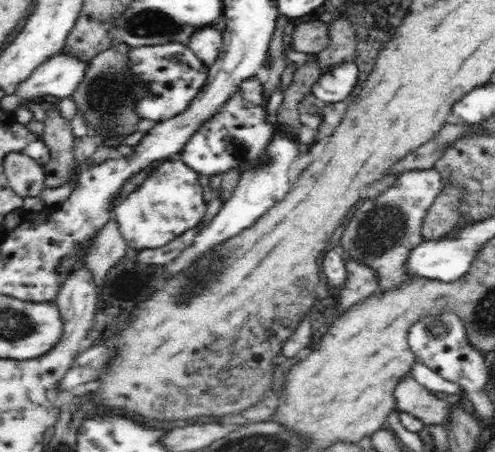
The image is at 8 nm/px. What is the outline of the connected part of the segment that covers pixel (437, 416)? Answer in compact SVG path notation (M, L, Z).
M404 377L395 388L396 410L402 410L422 420L422 423L444 426L457 405L453 400L440 399L433 391L422 387L411 377Z

